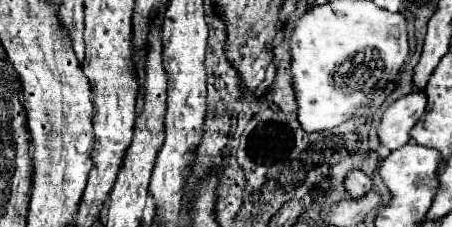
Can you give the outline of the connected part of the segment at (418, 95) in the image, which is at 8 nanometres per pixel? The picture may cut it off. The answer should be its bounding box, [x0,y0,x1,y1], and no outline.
[378,90,426,150]

